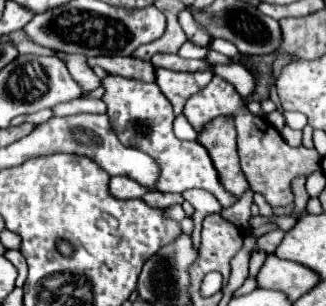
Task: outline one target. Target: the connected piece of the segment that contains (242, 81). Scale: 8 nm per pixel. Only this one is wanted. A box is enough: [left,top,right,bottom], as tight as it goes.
[214,62,254,98]

